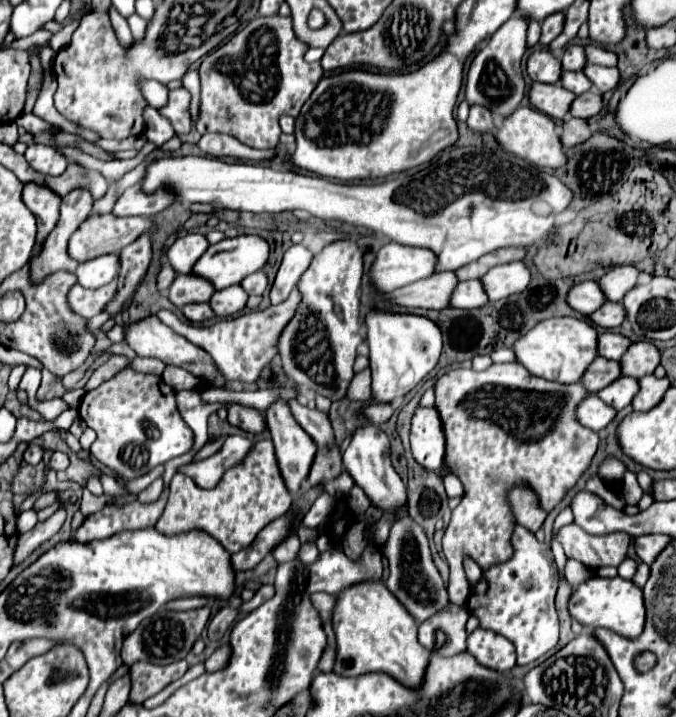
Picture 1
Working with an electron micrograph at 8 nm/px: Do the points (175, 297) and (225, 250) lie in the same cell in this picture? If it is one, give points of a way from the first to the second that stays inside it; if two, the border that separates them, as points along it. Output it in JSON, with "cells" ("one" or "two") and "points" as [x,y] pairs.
{"cells":"two","points":[[192,273],[200,275],[200,277],[209,279],[214,284],[214,287],[217,290]]}

